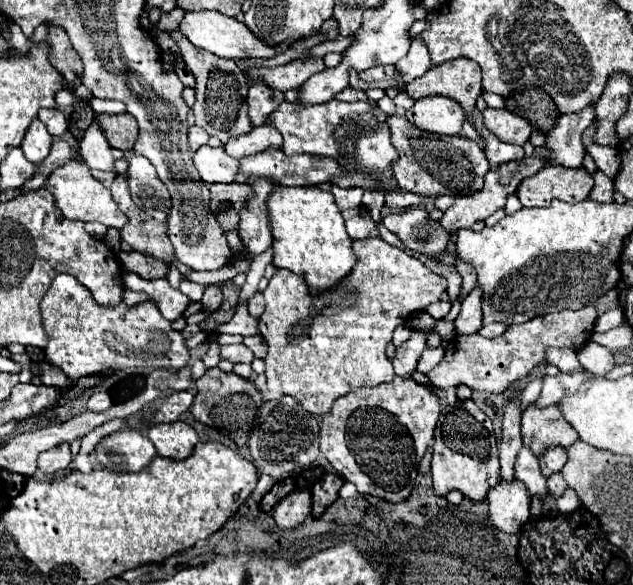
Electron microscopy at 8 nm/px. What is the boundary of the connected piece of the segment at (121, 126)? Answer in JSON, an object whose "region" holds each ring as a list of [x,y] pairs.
{"region":[[[130,113],[120,115],[96,115],[98,123],[102,125],[106,139],[112,147],[120,151],[130,151],[138,137],[138,125]]]}

